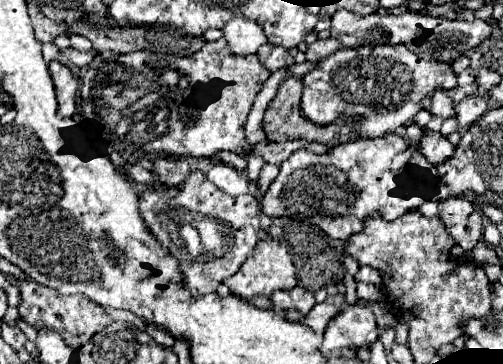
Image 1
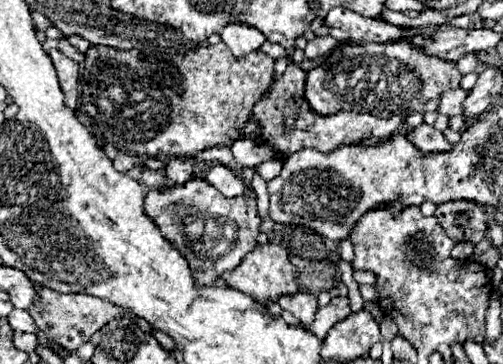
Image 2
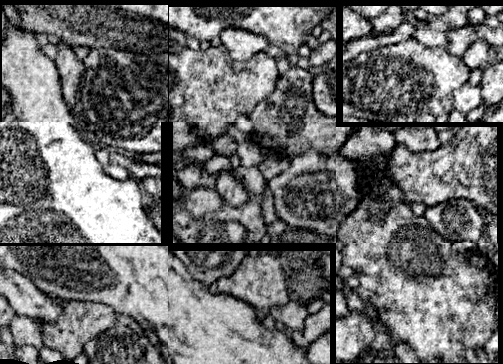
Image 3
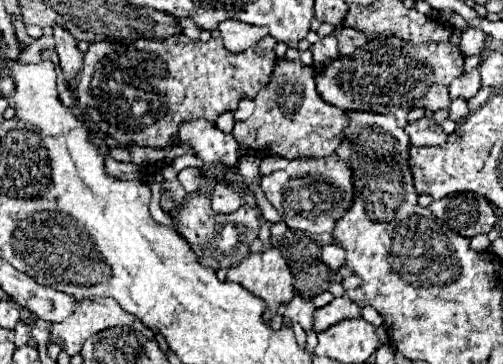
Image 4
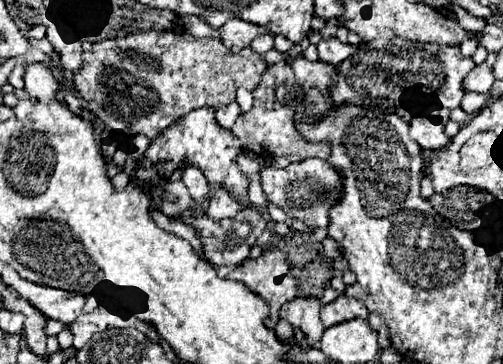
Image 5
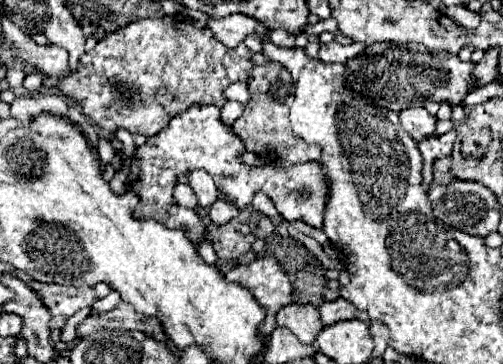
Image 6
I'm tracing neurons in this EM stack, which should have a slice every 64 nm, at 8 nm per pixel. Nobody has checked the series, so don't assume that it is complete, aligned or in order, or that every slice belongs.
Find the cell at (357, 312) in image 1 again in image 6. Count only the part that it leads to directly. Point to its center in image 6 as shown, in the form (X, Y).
(349, 344)

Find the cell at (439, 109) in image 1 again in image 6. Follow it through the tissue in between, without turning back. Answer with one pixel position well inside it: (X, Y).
(487, 70)

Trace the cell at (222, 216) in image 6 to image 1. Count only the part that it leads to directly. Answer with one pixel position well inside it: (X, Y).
(233, 183)

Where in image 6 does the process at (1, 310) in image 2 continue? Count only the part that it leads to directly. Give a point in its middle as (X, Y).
(10, 325)

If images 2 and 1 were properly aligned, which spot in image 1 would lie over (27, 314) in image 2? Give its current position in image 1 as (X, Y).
(24, 317)

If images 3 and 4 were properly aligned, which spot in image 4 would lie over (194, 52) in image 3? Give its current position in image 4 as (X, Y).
(193, 46)

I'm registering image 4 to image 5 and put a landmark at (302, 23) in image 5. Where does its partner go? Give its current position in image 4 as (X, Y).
(300, 23)

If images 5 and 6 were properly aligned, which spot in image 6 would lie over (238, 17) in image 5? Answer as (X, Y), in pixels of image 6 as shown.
(237, 15)

